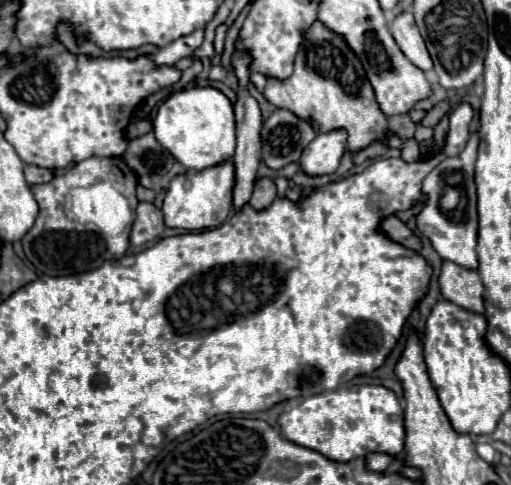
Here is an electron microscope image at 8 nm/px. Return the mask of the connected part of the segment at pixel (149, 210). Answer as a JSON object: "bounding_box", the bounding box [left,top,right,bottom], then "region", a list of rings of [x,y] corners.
{"bounding_box":[130,203,164,245],"region":[[[140,203],[136,209],[136,221],[130,231],[130,243],[132,245],[144,245],[154,239],[158,239],[164,231],[164,219],[162,211],[156,209],[152,203]]]}

